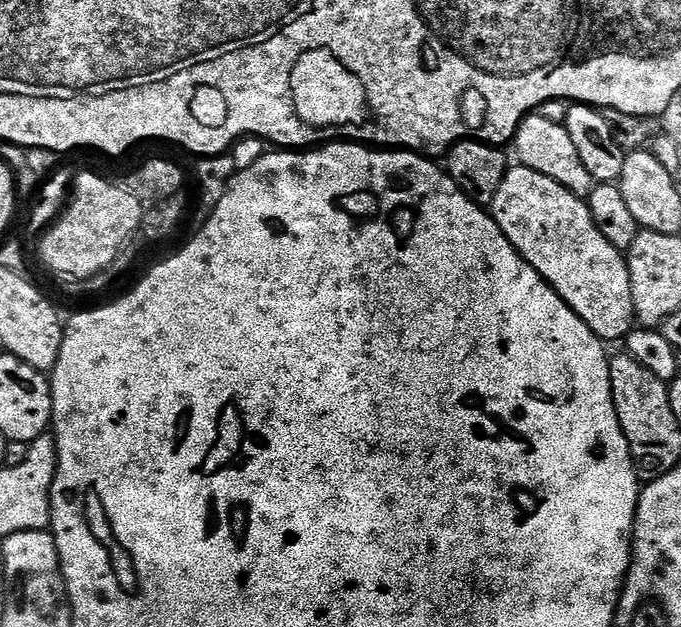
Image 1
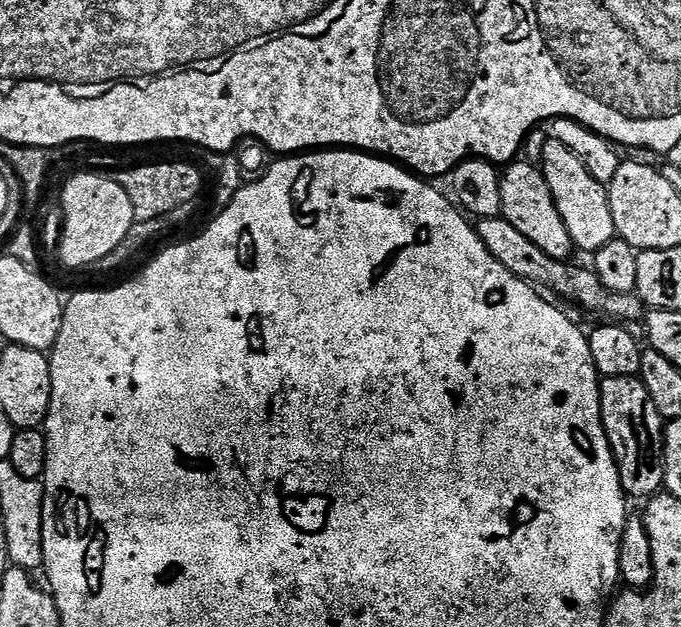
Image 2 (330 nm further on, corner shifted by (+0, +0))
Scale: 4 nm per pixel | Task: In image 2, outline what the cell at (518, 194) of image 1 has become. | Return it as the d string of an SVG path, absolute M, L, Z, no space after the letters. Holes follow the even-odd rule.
M512 162L503 169L500 177L502 186L502 206L500 211L505 220L514 226L538 246L550 258L567 261L571 252L574 252L574 245L570 238L570 230L566 230L566 222L562 222L562 214L558 214L558 206L550 194L550 186L546 182L543 171L532 164L520 164Z

